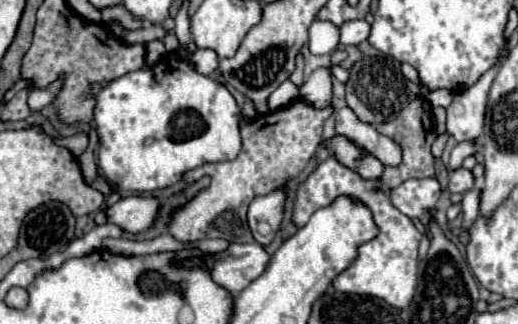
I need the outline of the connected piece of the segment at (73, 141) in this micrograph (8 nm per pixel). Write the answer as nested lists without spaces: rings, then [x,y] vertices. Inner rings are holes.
[[[77,133],[77,135],[73,135],[73,137],[67,137],[67,139],[59,139],[59,141],[55,141],[57,145],[61,145],[61,147],[67,147],[71,153],[75,153],[75,155],[81,155],[85,149],[87,149],[87,135],[85,133]]]

